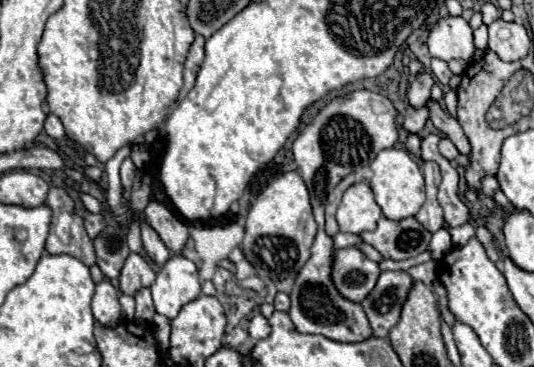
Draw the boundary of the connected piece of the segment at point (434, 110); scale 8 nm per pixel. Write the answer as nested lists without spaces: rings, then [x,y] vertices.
[[[433,99],[427,101],[427,107],[429,107],[429,115],[431,115],[433,125],[435,125],[445,137],[449,137],[449,139],[455,143],[455,147],[457,147],[457,151],[459,151],[461,155],[467,155],[467,157],[469,157],[471,145],[469,145],[469,139],[467,139],[467,135],[463,133],[461,125],[459,125],[459,121],[457,121],[455,117],[443,113],[441,105],[435,103]]]

